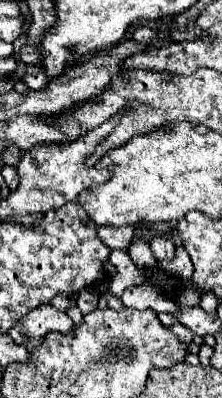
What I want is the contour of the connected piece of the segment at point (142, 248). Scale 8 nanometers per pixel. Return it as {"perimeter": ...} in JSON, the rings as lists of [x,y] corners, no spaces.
{"perimeter":[[[145,236],[134,242],[127,251],[133,263],[142,269],[154,267],[157,263],[149,247],[150,241],[151,237]]]}

